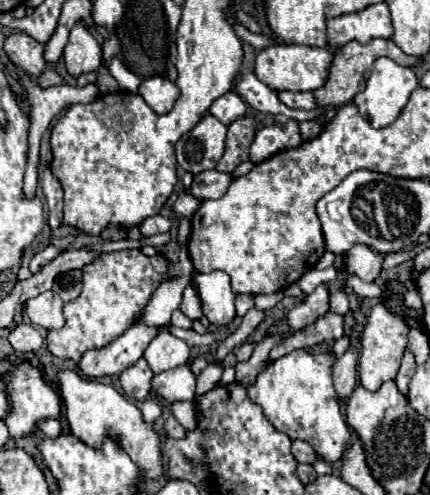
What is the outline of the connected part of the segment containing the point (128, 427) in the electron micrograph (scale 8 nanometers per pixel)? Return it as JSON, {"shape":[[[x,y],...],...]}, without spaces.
{"shape":[[[69,368],[67,370],[57,370],[57,382],[59,382],[59,394],[63,398],[67,422],[71,426],[71,432],[79,440],[99,448],[99,444],[107,436],[119,436],[121,448],[129,452],[129,456],[141,468],[143,476],[147,476],[147,478],[159,478],[161,476],[161,472],[163,472],[161,438],[153,430],[151,424],[143,422],[143,416],[133,402],[127,402],[113,386],[101,384],[97,380],[83,378]]]}

